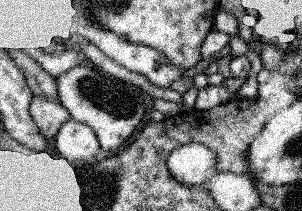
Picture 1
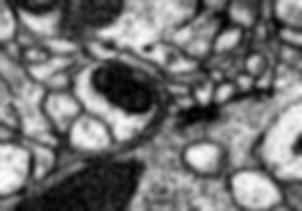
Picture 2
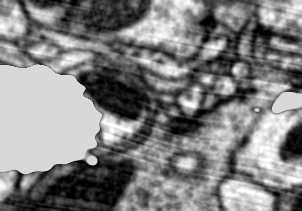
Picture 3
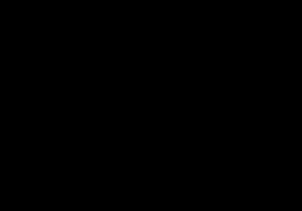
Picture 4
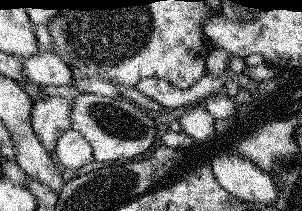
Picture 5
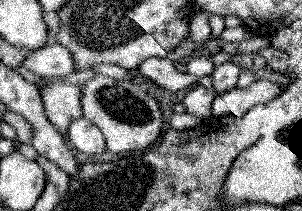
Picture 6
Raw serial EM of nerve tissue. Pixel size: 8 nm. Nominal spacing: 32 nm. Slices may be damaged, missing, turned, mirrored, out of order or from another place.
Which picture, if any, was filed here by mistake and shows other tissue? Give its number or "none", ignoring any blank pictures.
none

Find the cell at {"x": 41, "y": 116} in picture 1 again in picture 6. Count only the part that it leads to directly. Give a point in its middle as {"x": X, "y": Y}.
{"x": 62, "y": 101}

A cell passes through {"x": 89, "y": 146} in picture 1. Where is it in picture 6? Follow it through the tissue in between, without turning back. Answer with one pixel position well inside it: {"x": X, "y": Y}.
{"x": 85, "y": 136}

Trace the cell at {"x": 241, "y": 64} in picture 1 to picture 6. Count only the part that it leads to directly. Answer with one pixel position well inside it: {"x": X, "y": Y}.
{"x": 225, "y": 78}

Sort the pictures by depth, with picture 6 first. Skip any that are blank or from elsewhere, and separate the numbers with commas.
6, 5, 3, 2, 1

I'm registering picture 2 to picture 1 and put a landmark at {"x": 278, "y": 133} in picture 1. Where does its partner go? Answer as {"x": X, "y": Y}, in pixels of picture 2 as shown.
{"x": 292, "y": 124}

